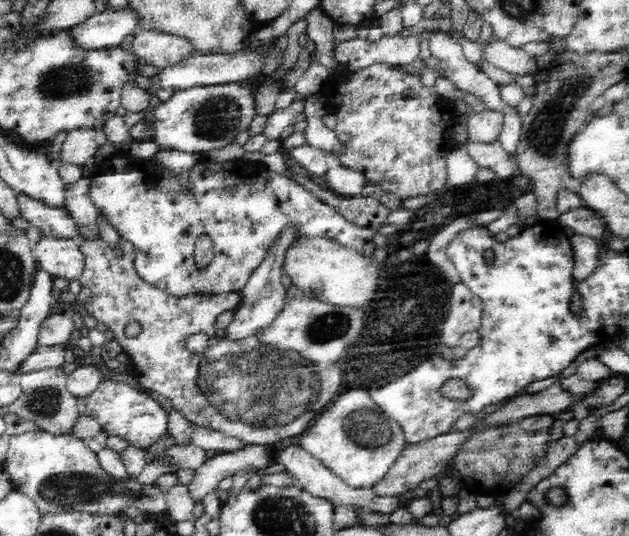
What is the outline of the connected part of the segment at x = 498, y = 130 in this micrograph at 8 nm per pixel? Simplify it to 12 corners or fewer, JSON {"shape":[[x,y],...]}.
{"shape":[[484,110],[468,117],[473,143],[494,143],[504,126],[501,112]]}

